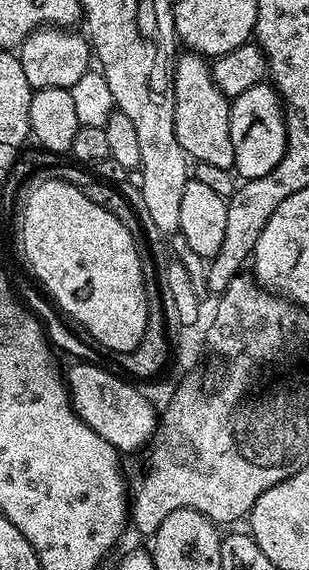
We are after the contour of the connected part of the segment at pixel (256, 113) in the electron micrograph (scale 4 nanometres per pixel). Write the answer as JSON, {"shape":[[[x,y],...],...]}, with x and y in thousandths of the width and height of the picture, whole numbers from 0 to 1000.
{"shape":[[[864,144],[822,149],[822,156],[796,156],[796,163],[770,163],[770,170],[744,181],[744,249],[757,254],[757,300],[780,316],[861,311],[913,282],[932,260],[932,223],[919,216],[913,175],[893,165],[890,151]]]}

